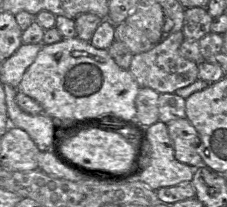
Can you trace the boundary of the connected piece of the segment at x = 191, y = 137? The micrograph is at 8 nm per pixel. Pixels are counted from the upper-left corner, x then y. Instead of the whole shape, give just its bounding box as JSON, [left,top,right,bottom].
[167,118,203,167]

